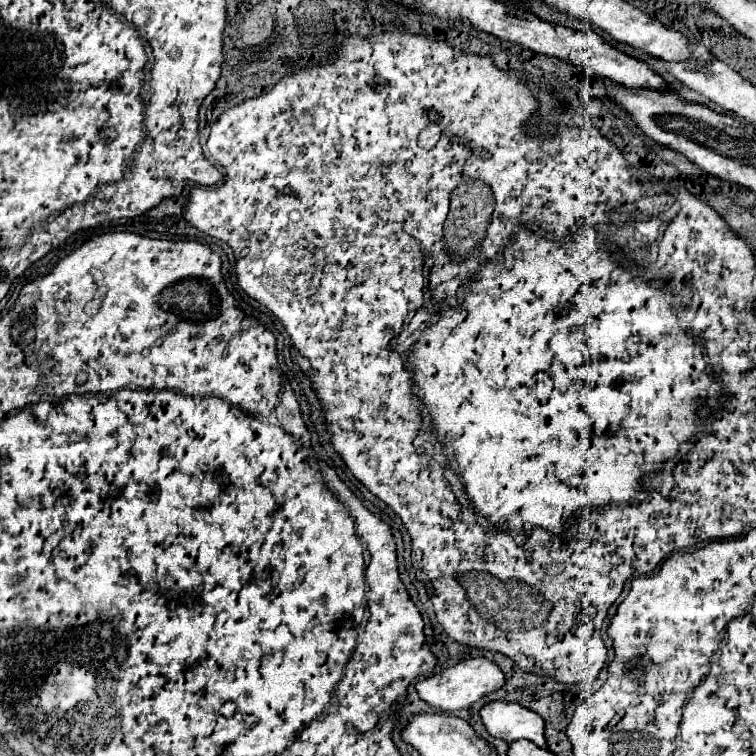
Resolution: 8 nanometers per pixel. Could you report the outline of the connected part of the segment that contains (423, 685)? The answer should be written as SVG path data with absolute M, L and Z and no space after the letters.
M469 658L469 660L461 660L455 666L445 668L441 674L433 674L425 680L419 680L415 684L417 694L421 700L425 700L427 704L431 704L433 708L441 710L441 712L455 712L461 708L469 708L475 700L479 700L483 694L497 690L501 684L505 682L503 672L499 670L499 666L487 658Z

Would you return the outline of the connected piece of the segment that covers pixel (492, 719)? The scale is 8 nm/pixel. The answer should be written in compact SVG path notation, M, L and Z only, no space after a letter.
M505 700L489 702L479 710L479 716L487 732L495 738L503 738L507 742L525 738L541 748L547 746L543 718L517 702L505 702Z

